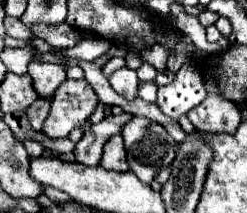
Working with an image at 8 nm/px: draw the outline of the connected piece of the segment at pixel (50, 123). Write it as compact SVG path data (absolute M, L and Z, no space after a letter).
M67 79L51 99L51 113L44 122L42 132L51 139L67 137L75 127L83 125L99 99L85 79Z

